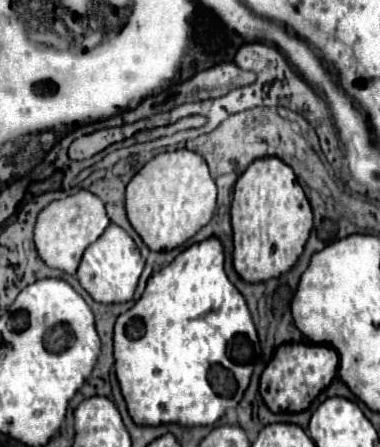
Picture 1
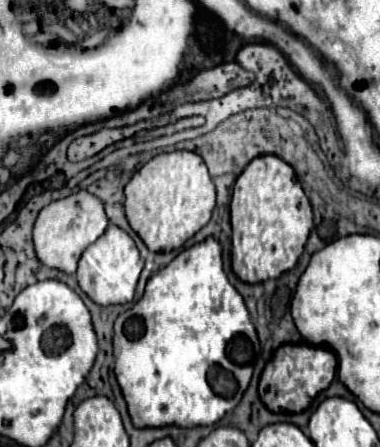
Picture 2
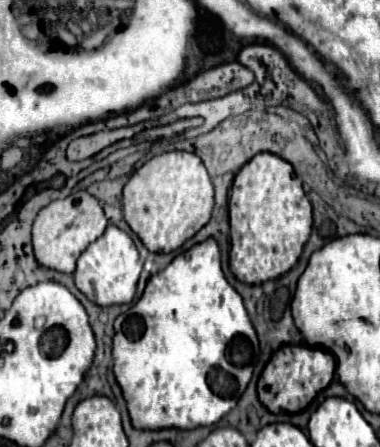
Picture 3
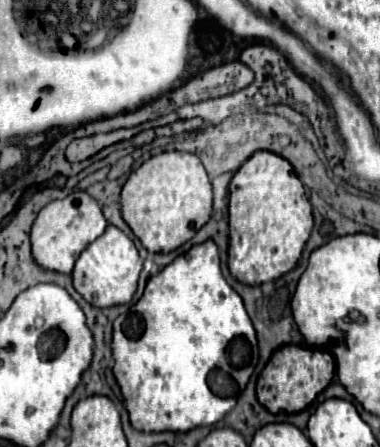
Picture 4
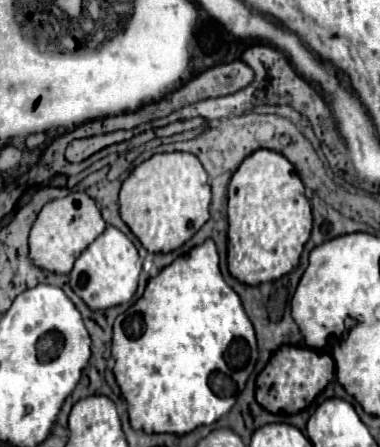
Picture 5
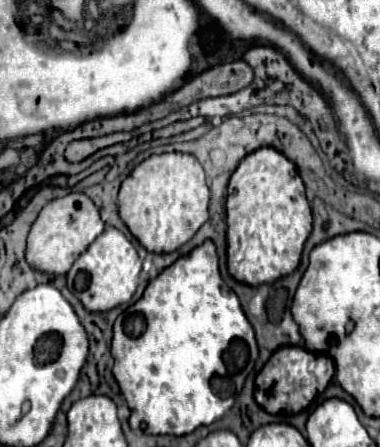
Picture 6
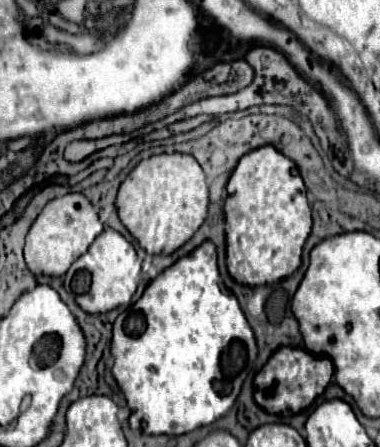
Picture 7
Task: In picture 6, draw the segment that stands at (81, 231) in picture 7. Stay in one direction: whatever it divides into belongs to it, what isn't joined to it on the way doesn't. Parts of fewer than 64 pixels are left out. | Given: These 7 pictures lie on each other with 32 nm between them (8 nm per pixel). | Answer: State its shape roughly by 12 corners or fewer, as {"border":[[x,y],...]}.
{"border":[[86,194],[42,208],[28,234],[28,264],[66,274],[102,232]]}

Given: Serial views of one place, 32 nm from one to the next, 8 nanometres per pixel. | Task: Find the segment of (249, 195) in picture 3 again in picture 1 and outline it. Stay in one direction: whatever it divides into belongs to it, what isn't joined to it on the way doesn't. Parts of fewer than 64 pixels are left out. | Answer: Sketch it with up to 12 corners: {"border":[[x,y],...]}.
{"border":[[280,158],[254,160],[232,200],[234,268],[288,272],[312,208]]}

